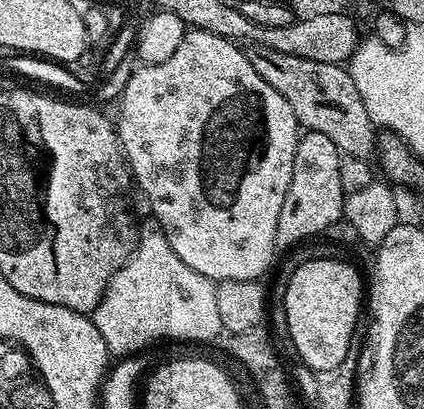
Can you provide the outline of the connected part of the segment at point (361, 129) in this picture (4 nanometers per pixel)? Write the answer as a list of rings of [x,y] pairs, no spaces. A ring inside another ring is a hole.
[[[256,46],[249,53],[249,62],[287,103],[291,103],[291,111],[295,111],[295,119],[302,130],[319,135],[327,135],[331,143],[347,157],[374,156],[379,140],[378,130],[373,120],[367,115],[367,107],[363,107],[363,99],[359,99],[359,90],[355,87],[355,79],[351,79],[345,65],[331,63],[315,63],[315,59],[299,59],[299,55],[283,55],[283,51],[275,51],[271,47]]]

